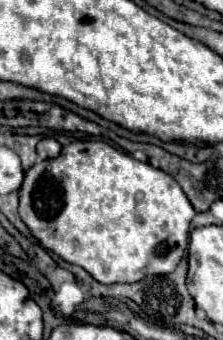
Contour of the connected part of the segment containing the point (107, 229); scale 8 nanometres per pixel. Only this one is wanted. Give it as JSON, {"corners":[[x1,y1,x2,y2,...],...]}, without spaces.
{"corners":[[102,140,72,142,62,148,58,158,34,164,24,174,18,212,32,236,46,250,70,264,82,266,100,284,134,284,144,276,174,272,188,246,190,220,196,216,190,200,170,174,138,162]]}

